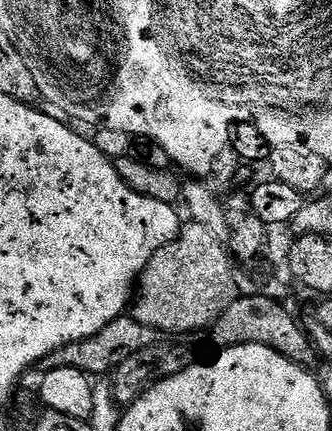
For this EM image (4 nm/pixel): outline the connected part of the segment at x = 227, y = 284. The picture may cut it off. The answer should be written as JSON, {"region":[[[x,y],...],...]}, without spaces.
{"region":[[[191,221],[180,228],[176,235],[143,268],[137,282],[137,296],[133,301],[133,315],[137,323],[153,327],[165,335],[171,333],[195,333],[210,327],[240,296],[235,286],[235,273],[227,266],[229,250],[209,227]]]}

